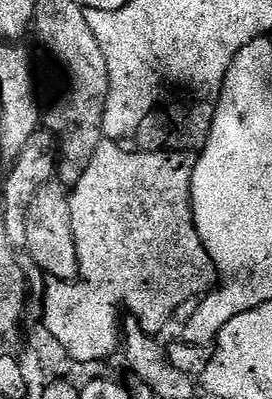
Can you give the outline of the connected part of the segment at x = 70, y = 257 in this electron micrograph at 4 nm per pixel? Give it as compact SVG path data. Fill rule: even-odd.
M59 179L45 183L34 195L30 211L26 215L26 239L23 248L28 249L32 261L49 278L69 283L77 280L80 268L76 254L76 240L70 223L69 190Z

